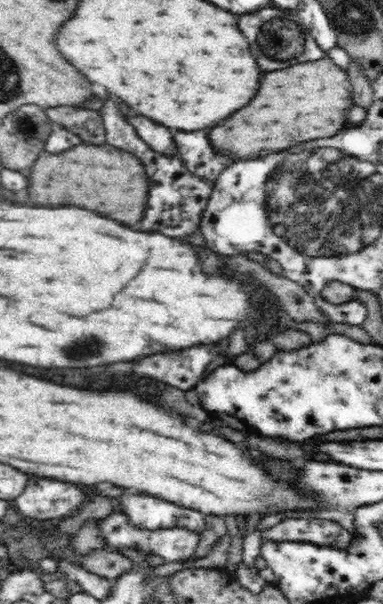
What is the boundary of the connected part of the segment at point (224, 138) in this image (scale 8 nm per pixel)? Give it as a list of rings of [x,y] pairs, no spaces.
[[[329,59],[271,71],[263,77],[255,99],[211,131],[211,141],[217,149],[237,155],[239,159],[255,159],[283,151],[293,143],[333,137],[333,133],[339,133],[347,123],[347,111],[354,106],[352,91],[348,73]]]

